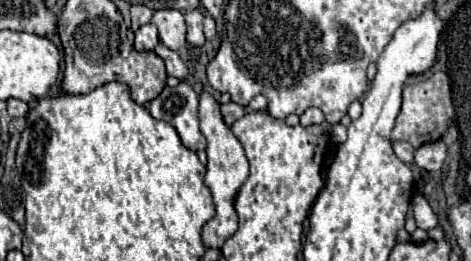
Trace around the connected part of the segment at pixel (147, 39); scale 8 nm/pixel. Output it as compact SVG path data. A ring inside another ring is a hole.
M152 23L142 25L136 31L136 41L134 41L136 51L154 51L156 45L158 45L158 29L156 29L156 25L152 25Z

